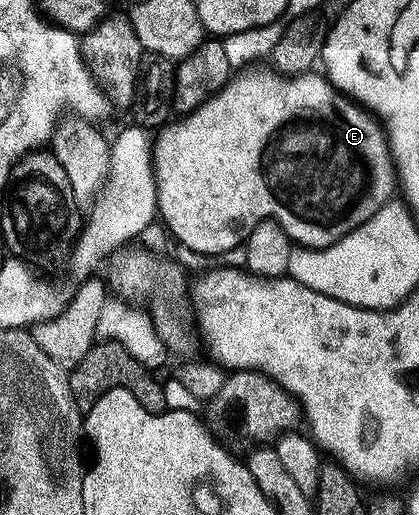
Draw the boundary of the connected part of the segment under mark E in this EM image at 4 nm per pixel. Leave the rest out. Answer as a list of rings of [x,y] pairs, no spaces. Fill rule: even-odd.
[[[252,66],[239,74],[233,75],[227,86],[216,92],[205,104],[193,112],[181,115],[159,129],[152,149],[152,168],[156,172],[156,204],[158,216],[164,227],[173,237],[176,236],[192,252],[205,252],[208,256],[216,256],[219,252],[228,252],[231,248],[240,248],[242,241],[256,224],[263,220],[276,220],[293,245],[302,248],[325,248],[338,242],[346,234],[350,234],[362,222],[374,218],[382,206],[393,199],[398,192],[396,161],[392,158],[392,149],[388,143],[385,125],[363,104],[358,104],[343,92],[336,91],[328,77],[315,71],[304,72],[301,76],[283,76],[271,66]],[[285,144],[284,168],[288,173],[280,177],[280,168],[272,164],[268,168],[268,156],[276,160],[280,156],[280,147]]]

